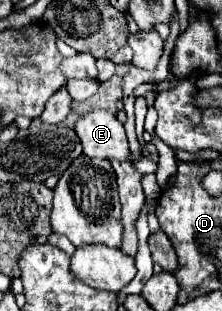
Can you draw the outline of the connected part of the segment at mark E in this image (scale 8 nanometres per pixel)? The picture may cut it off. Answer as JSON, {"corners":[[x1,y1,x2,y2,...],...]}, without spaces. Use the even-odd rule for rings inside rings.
{"corners":[[91,110,75,122,75,132,89,158,131,160,123,124,109,110]]}

